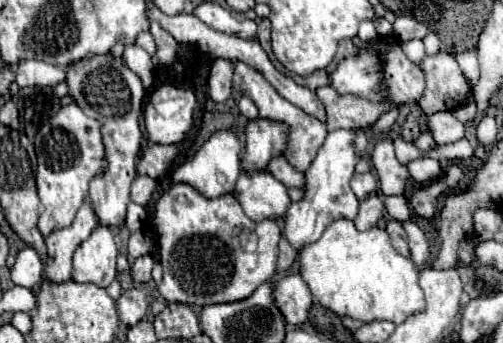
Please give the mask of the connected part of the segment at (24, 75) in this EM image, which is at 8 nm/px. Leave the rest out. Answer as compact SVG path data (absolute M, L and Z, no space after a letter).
M27 59L17 65L17 85L33 87L33 85L57 85L65 77L65 67L47 65L39 59Z

